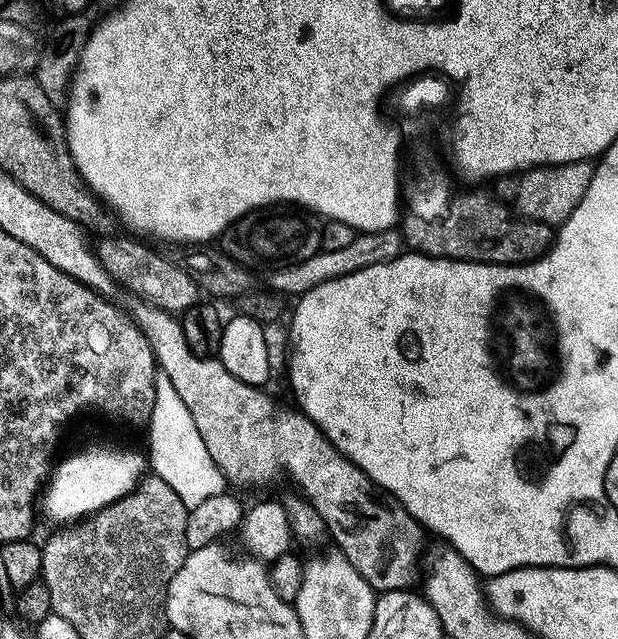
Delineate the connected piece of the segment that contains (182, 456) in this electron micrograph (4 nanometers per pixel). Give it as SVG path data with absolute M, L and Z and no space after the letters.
M158 373L156 378L155 407L147 423L149 450L147 460L152 473L167 481L175 494L189 509L198 506L206 498L215 496L226 489L227 483L218 466L211 460L211 454L191 417L191 412L179 398L174 385L167 376Z

